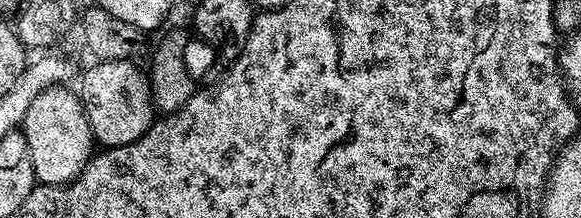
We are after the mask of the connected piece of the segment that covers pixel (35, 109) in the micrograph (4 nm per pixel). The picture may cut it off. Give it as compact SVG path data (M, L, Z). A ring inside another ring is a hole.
M65 84L44 86L35 96L35 100L31 100L25 113L23 133L27 140L27 148L31 148L31 164L35 164L38 183L49 188L61 188L75 181L85 171L95 154L95 139L91 132L91 124L85 115L85 105L81 103L80 93L76 89L68 90L69 88Z

